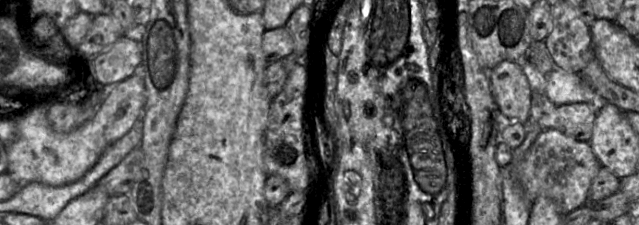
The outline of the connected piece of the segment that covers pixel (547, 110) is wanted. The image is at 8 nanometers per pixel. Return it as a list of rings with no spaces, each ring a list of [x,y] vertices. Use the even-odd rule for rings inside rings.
[[[543,93],[537,124],[541,130],[555,129],[575,140],[589,142],[596,114],[597,108],[588,103],[555,105]]]

